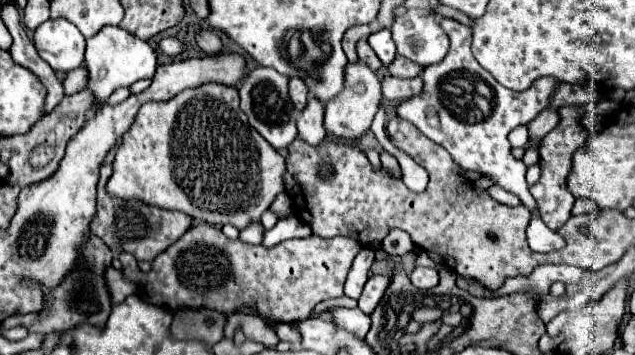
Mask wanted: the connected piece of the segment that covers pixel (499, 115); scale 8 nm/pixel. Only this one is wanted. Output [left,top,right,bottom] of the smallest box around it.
[397,17,565,253]

